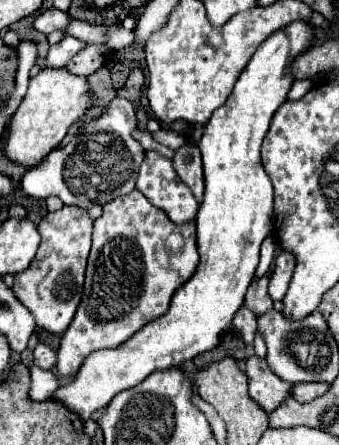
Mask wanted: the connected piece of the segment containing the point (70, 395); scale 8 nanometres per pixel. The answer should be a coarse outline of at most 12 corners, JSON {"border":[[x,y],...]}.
{"border":[[271,34],[203,126],[197,272],[53,398],[83,420],[219,344],[273,230],[261,144],[315,38]]}

